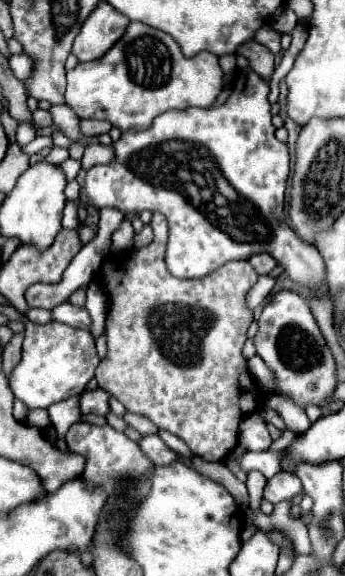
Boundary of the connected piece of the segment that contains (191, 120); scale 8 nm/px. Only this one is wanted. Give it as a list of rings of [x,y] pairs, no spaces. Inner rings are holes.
[[[249,68],[247,70],[239,70],[237,72],[237,88],[231,92],[231,96],[227,98],[225,104],[221,106],[213,106],[213,108],[187,108],[187,110],[169,110],[165,114],[159,114],[153,124],[145,130],[131,130],[131,132],[125,132],[125,138],[121,138],[119,142],[113,142],[113,150],[115,150],[115,160],[111,164],[105,164],[105,166],[93,166],[91,170],[87,171],[85,176],[85,184],[81,186],[81,192],[79,192],[79,198],[77,200],[69,200],[67,206],[65,206],[65,216],[63,216],[63,228],[77,228],[79,224],[79,216],[77,216],[77,210],[79,206],[97,206],[97,208],[117,208],[121,210],[123,214],[139,214],[141,210],[151,210],[151,212],[161,212],[167,216],[169,220],[169,244],[167,244],[167,268],[173,276],[177,278],[201,278],[201,276],[207,276],[211,270],[219,268],[221,264],[229,262],[229,260],[247,260],[251,258],[253,254],[261,254],[261,252],[267,252],[271,254],[283,268],[285,272],[289,274],[289,278],[293,282],[297,282],[299,286],[305,286],[305,288],[311,288],[311,286],[319,286],[319,284],[325,284],[325,262],[323,258],[319,256],[319,252],[305,244],[303,240],[299,240],[299,236],[289,228],[289,224],[285,222],[285,216],[283,216],[283,206],[285,206],[285,188],[287,188],[287,176],[289,176],[289,150],[287,150],[287,144],[281,144],[277,138],[275,138],[275,130],[273,130],[273,124],[271,124],[271,104],[267,100],[267,94],[269,94],[269,84],[263,82],[263,78],[259,78],[255,72],[251,72]],[[221,182],[227,182],[229,186],[235,186],[235,200],[225,200],[219,192],[219,186]]]

